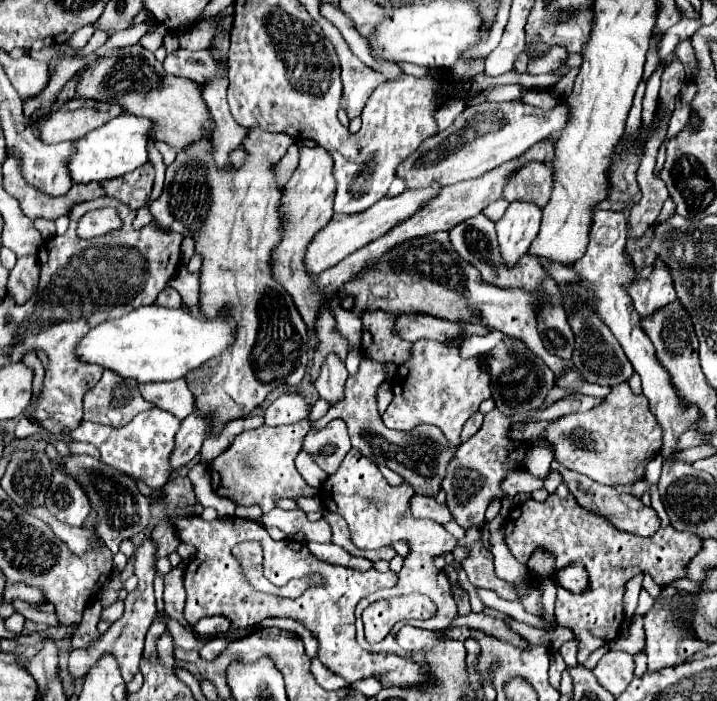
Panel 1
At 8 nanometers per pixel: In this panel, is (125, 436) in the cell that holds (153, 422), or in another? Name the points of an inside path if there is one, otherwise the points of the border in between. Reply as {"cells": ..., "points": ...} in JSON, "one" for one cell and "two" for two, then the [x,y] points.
{"cells":"one","points":[[137,429]]}

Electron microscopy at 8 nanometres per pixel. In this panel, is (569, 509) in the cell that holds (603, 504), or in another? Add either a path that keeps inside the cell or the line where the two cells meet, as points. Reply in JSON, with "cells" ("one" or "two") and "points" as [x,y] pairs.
{"cells":"two","points":[[562,483],[571,491],[579,506],[582,506],[588,513],[604,518],[604,521],[611,523],[617,530],[624,533],[647,538]]}

